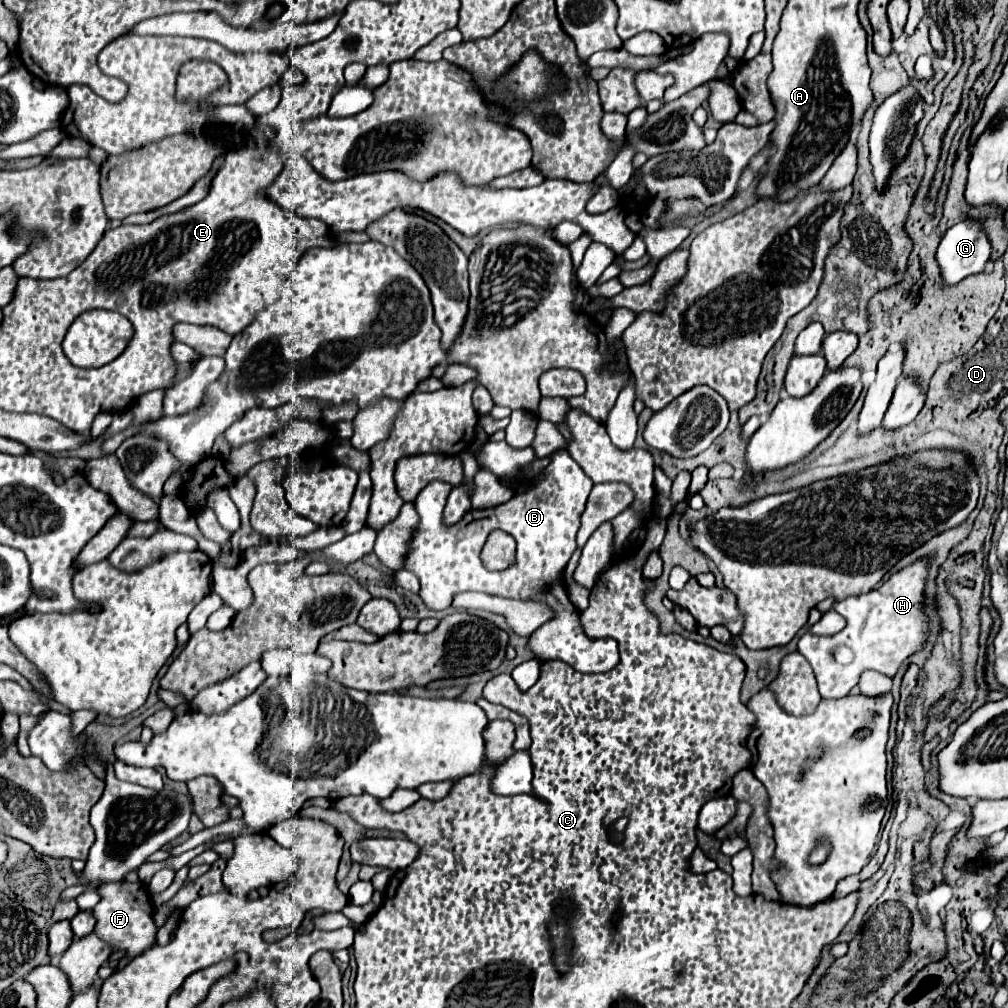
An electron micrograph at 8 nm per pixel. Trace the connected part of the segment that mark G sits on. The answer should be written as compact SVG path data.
M962 220L954 224L944 234L936 252L942 278L948 284L956 284L966 276L984 272L990 250L992 246L980 220Z

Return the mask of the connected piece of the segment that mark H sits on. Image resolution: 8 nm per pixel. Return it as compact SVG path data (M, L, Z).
M924 556L920 560L916 560L914 564L904 566L898 574L892 574L886 582L882 582L878 588L870 590L868 594L860 594L860 596L852 596L846 598L842 602L834 604L834 610L840 612L840 616L846 618L846 628L830 638L824 636L810 636L810 632L806 632L800 642L798 642L798 652L810 662L810 666L814 668L814 676L818 682L818 690L822 698L842 698L848 696L848 692L858 684L860 674L866 670L876 670L888 678L894 678L898 668L902 666L902 662L920 652L928 640L930 628L928 628L928 614L924 610L926 606L926 578L928 578L928 566L930 560L934 556Z

